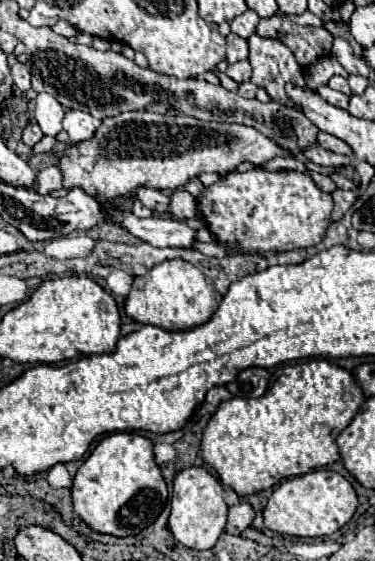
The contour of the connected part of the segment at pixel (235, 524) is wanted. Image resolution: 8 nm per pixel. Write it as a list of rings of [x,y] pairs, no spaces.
[[[239,502],[237,506],[229,508],[229,520],[227,520],[225,532],[229,532],[229,534],[241,534],[247,526],[251,526],[253,518],[255,518],[253,506],[249,502]]]

